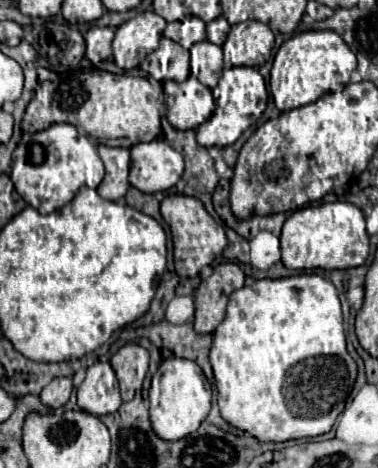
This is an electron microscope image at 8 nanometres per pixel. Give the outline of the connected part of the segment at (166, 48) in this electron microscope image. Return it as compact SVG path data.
M160 39L158 49L146 55L140 69L144 69L156 81L172 77L172 81L180 83L190 75L190 53L170 39Z

